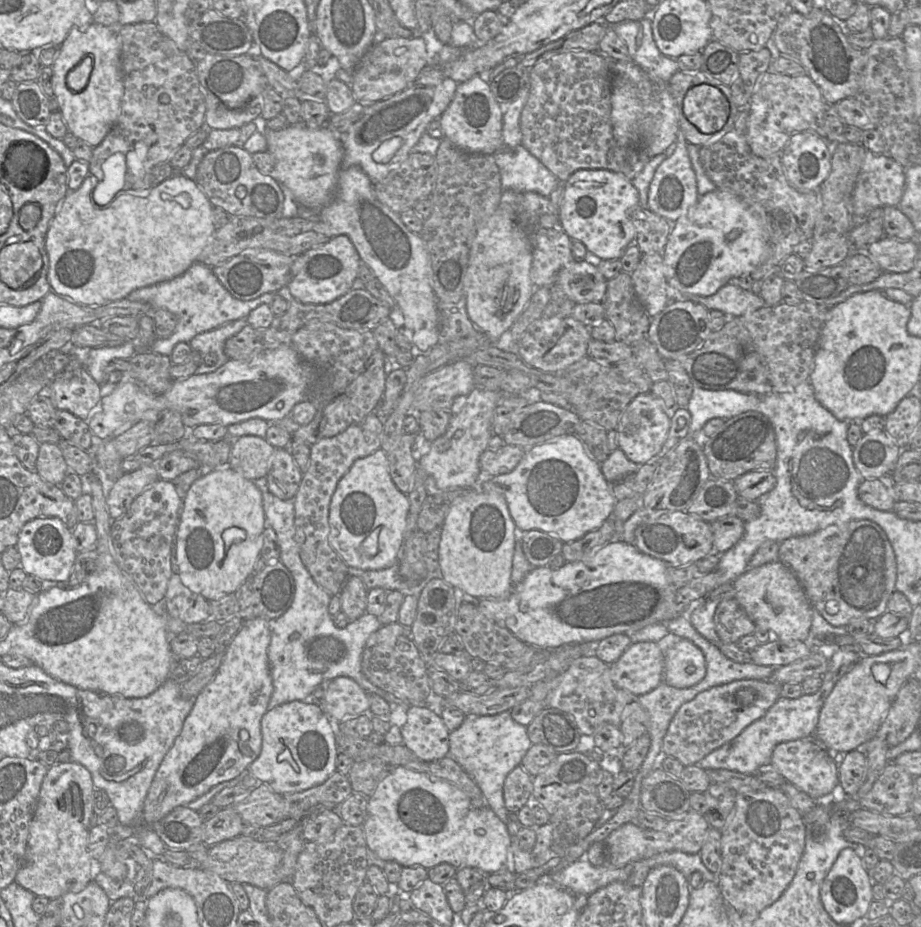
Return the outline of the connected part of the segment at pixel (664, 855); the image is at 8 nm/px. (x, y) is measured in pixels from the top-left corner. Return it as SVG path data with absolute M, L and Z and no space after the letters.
M680 851L662 852L652 857L633 862L634 868L644 868L649 865L672 866L681 872L687 881L690 881L691 875L695 871L701 873L702 879L704 879L704 881L716 881L716 875L705 867L699 853L688 854Z

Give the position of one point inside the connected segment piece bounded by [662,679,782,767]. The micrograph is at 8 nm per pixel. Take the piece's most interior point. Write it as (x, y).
(715, 716)

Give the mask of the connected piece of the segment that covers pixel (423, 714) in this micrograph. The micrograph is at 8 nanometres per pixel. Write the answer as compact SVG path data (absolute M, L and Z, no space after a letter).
M409 706L401 734L402 744L422 761L436 761L449 754L450 732L436 708Z

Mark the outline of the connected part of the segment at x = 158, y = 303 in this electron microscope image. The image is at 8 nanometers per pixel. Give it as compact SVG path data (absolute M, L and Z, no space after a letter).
M197 261L183 274L171 280L136 289L128 295L127 299L131 301L148 303L154 309L168 310L177 317L176 328L168 338L156 338L149 350L137 350L137 352L153 351L170 357L177 343L189 343L200 333L216 329L237 319L247 318L250 312L261 304L271 305L276 294L277 292L270 292L254 300L239 300L221 284L212 267Z

